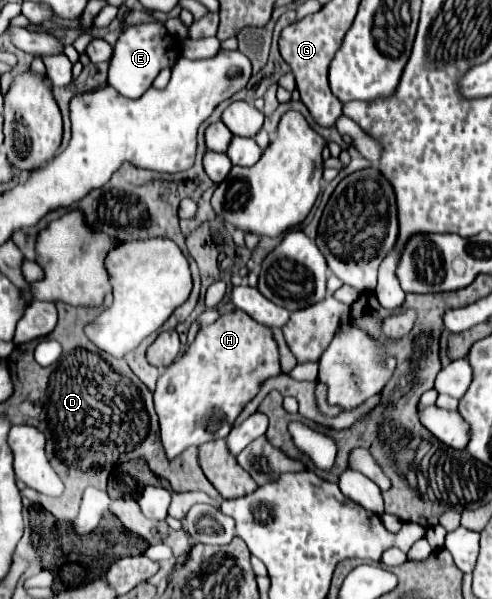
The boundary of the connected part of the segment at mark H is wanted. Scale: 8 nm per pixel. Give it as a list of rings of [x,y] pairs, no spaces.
[[[243,311],[227,313],[227,315],[221,315],[213,325],[201,327],[191,347],[159,377],[159,383],[155,389],[155,411],[159,415],[161,441],[163,441],[167,459],[179,457],[191,445],[199,447],[207,441],[227,437],[241,409],[257,395],[259,385],[279,374],[281,374],[279,351],[271,331],[255,323],[247,313]]]

